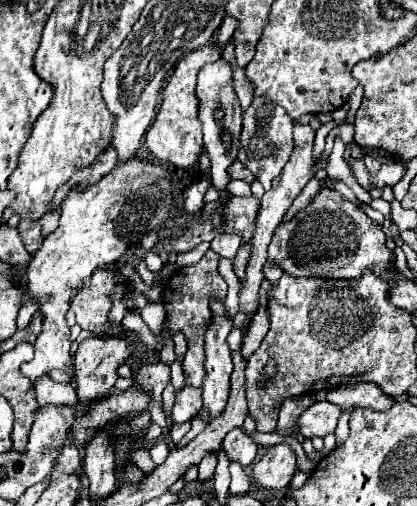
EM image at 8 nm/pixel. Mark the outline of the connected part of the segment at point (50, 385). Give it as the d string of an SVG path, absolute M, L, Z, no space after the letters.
M48 376L34 382L36 400L40 406L56 404L56 406L76 406L76 390L70 384L58 384Z

